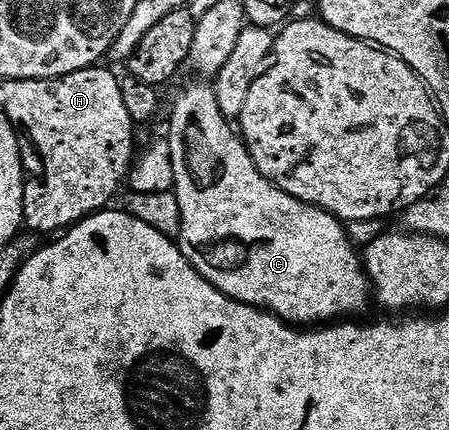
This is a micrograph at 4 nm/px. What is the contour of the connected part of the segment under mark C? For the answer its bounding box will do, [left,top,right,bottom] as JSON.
[166,83,370,325]

